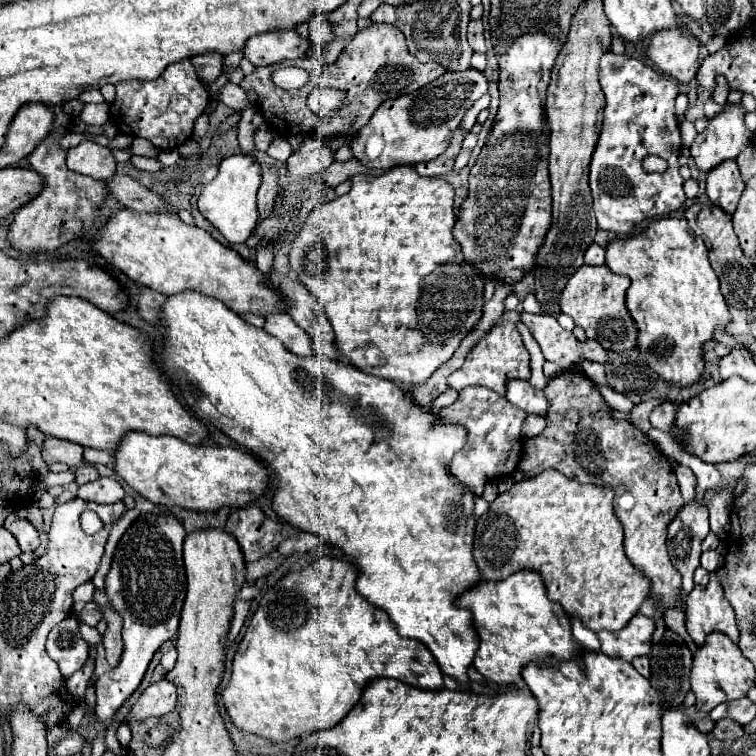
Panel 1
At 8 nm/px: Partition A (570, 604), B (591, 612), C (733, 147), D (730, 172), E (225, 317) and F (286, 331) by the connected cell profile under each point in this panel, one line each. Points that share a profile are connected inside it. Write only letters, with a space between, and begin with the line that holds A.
A B
C
D
E
F

